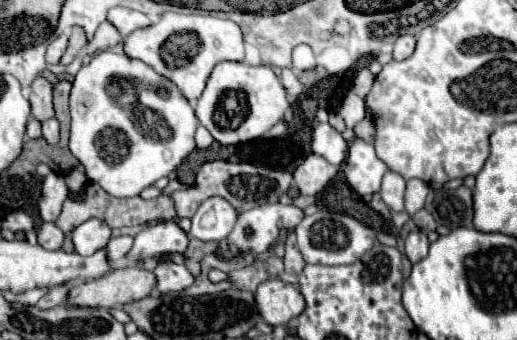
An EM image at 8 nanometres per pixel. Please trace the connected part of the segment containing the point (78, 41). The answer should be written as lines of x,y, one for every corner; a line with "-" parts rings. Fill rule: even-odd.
73,28
71,38
69,38
69,46
67,46
67,50
65,50
63,58
61,58
61,64
69,64
85,44
87,44
87,40
85,40
85,32
83,32
81,28

